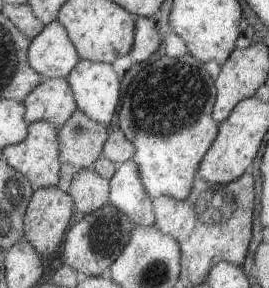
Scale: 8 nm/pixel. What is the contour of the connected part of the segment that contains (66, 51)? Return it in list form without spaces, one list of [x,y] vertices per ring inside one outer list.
[[[57,18],[30,39],[25,57],[28,66],[45,79],[64,79],[79,60],[66,29]]]

